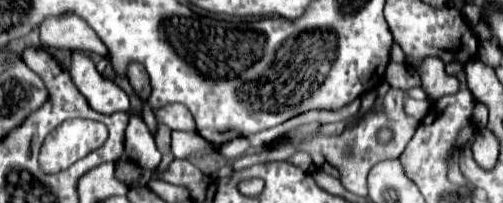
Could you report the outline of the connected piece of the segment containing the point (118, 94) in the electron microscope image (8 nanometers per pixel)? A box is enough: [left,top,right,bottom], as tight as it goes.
[71,54,131,114]

